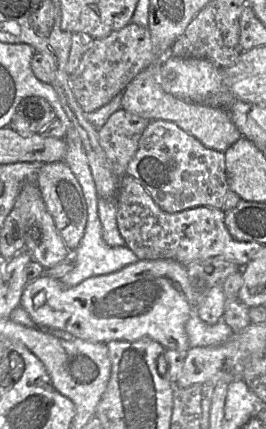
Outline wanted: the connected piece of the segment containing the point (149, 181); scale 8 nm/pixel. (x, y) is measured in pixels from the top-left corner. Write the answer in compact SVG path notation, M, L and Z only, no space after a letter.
M150 121L138 144L135 156L126 169L148 192L155 204L166 213L208 206L223 207L229 190L224 153L205 147L173 122Z

